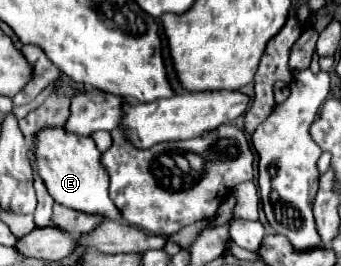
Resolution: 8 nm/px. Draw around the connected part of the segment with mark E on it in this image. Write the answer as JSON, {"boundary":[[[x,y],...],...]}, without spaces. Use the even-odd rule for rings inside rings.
{"boundary":[[[63,127],[43,129],[37,135],[35,157],[37,157],[37,173],[45,181],[47,191],[55,199],[55,203],[89,215],[123,219],[121,211],[113,205],[109,197],[109,175],[101,165],[101,151],[97,149],[91,137],[67,133]]]}

